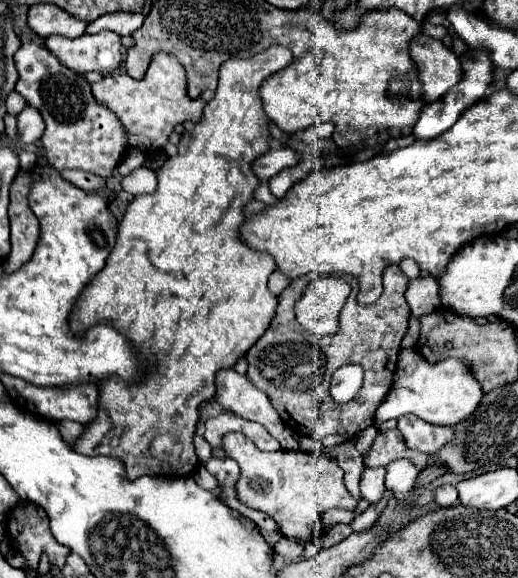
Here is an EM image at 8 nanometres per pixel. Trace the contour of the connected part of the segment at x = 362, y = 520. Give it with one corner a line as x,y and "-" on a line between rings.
369,505
361,515
357,515
357,517
351,521
351,527
353,527
355,533
367,531
367,529
373,525
373,519
377,519
377,509
375,509
375,505

